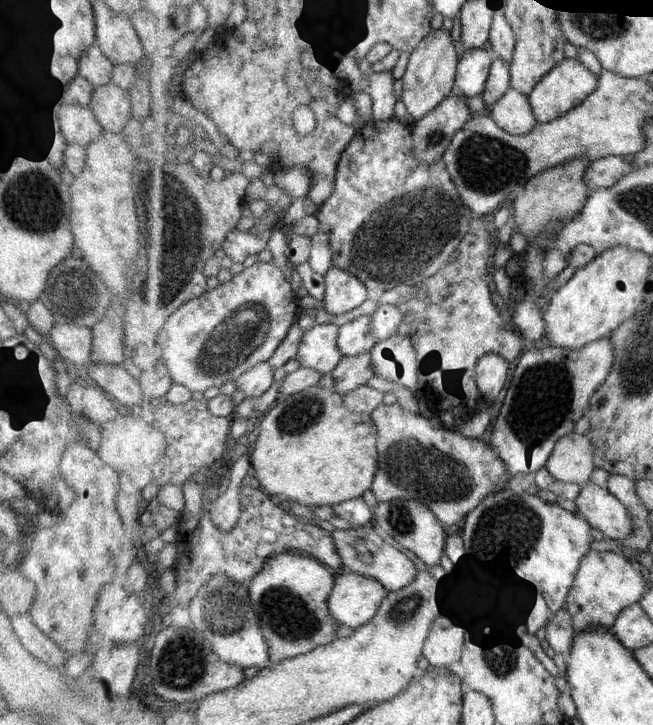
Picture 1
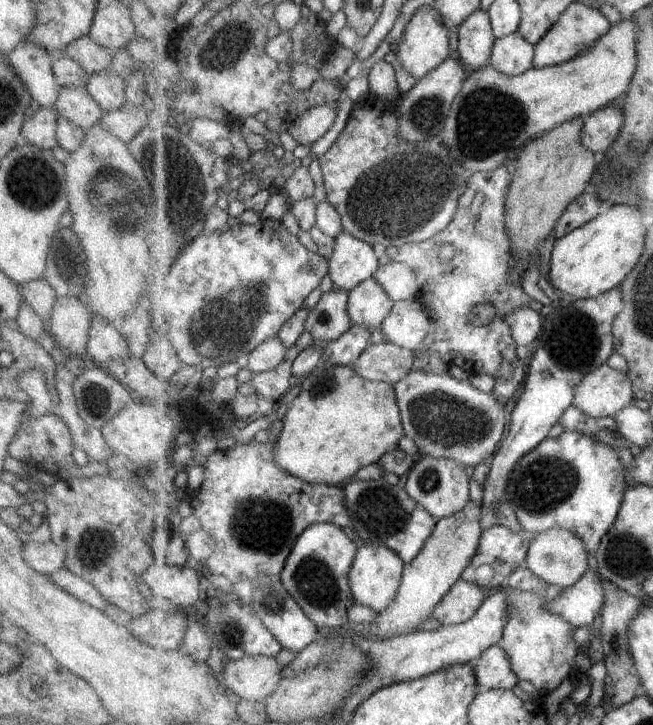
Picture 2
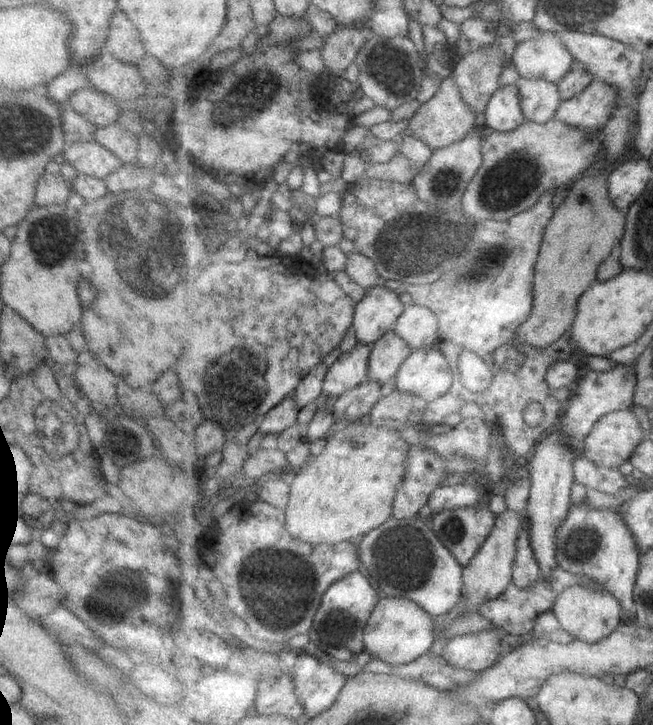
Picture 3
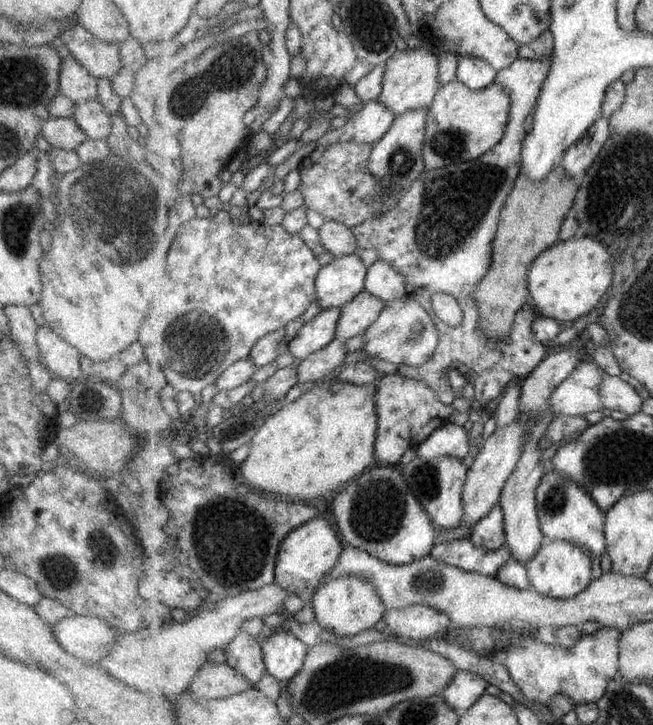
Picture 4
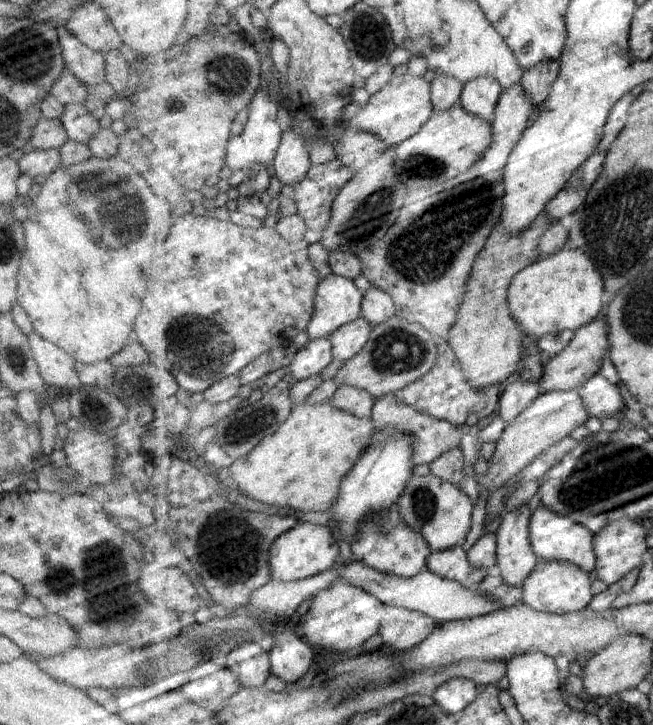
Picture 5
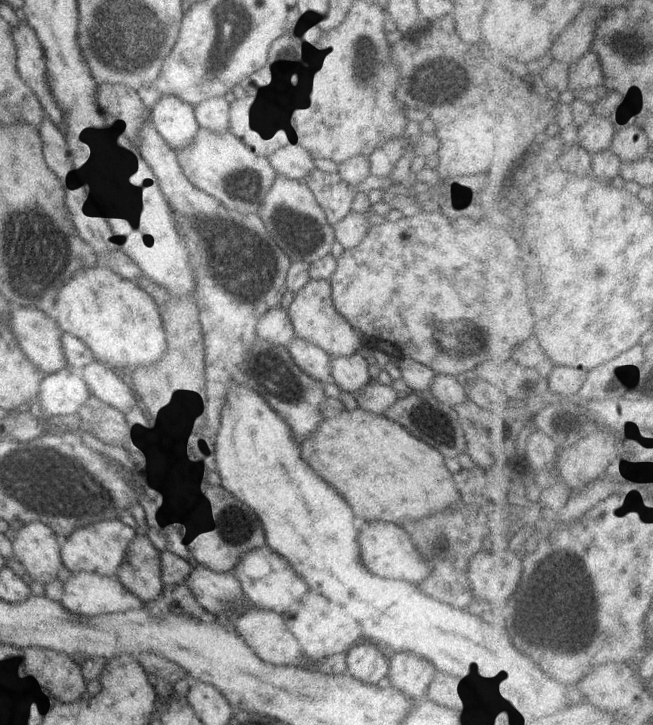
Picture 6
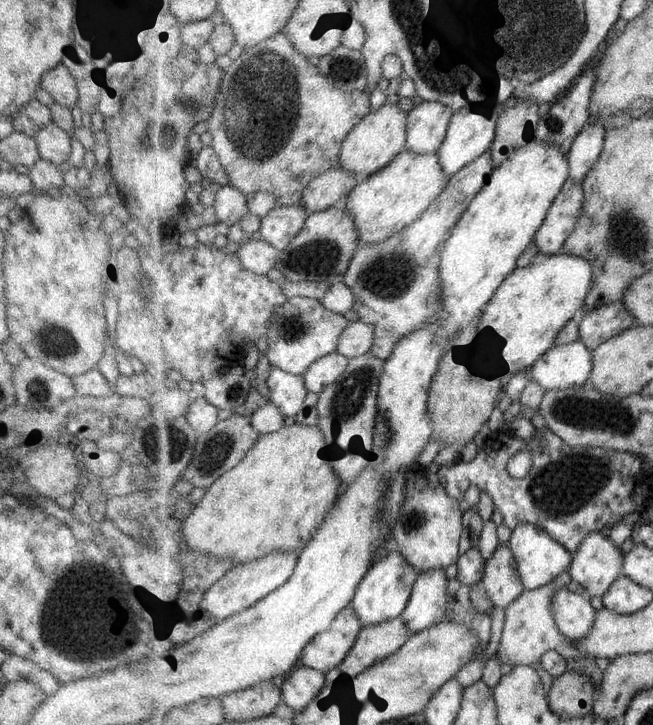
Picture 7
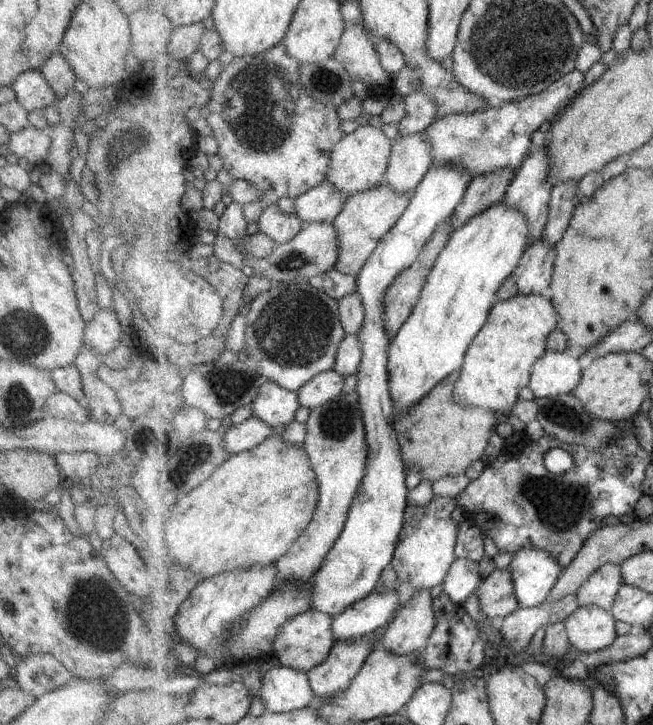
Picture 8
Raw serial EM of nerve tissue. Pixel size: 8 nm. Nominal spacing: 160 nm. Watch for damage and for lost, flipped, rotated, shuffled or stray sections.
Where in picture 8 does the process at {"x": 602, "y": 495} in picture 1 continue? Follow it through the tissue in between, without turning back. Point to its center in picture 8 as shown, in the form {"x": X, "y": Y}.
{"x": 557, "y": 374}

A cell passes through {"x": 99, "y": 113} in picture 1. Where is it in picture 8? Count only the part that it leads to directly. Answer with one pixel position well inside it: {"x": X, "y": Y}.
{"x": 31, "y": 144}

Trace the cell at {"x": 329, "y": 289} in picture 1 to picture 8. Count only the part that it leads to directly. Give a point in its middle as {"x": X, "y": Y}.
{"x": 294, "y": 332}

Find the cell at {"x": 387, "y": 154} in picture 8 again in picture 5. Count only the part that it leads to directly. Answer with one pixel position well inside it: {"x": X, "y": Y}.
{"x": 399, "y": 112}

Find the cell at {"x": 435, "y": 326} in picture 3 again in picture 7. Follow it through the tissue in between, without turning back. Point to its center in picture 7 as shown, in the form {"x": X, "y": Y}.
{"x": 357, "y": 340}

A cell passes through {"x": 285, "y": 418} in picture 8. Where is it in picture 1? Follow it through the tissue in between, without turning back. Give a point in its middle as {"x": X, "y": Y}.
{"x": 319, "y": 350}

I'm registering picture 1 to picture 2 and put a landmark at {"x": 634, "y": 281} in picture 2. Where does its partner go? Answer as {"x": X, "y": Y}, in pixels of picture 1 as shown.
{"x": 613, "y": 343}

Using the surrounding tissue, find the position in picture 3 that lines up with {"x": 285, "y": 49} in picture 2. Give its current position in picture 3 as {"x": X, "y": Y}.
{"x": 312, "y": 92}

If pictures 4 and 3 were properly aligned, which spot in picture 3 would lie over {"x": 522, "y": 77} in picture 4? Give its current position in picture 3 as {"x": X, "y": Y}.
{"x": 561, "y": 132}

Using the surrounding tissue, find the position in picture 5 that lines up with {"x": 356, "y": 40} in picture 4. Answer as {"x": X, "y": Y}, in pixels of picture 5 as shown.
{"x": 351, "y": 45}

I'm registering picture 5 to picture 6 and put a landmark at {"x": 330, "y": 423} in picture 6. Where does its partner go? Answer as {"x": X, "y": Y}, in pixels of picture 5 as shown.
{"x": 326, "y": 425}

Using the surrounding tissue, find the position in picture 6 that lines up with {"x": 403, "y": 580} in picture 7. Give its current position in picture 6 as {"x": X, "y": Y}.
{"x": 259, "y": 592}

